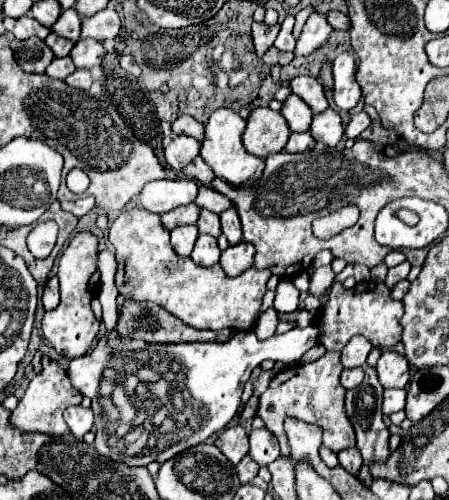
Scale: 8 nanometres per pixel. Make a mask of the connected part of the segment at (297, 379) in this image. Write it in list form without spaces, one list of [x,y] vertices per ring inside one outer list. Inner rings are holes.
[[[327,351],[323,357],[319,357],[317,361],[309,363],[309,365],[295,365],[291,369],[281,371],[279,375],[273,377],[269,389],[261,395],[257,415],[265,421],[267,429],[273,435],[277,435],[282,457],[291,455],[287,435],[283,429],[283,421],[287,417],[319,425],[323,431],[323,447],[327,447],[335,453],[355,445],[355,431],[351,427],[351,421],[345,415],[345,403],[343,403],[345,389],[339,383],[339,375],[341,375],[343,367],[339,367],[339,365],[341,365],[339,353]]]

